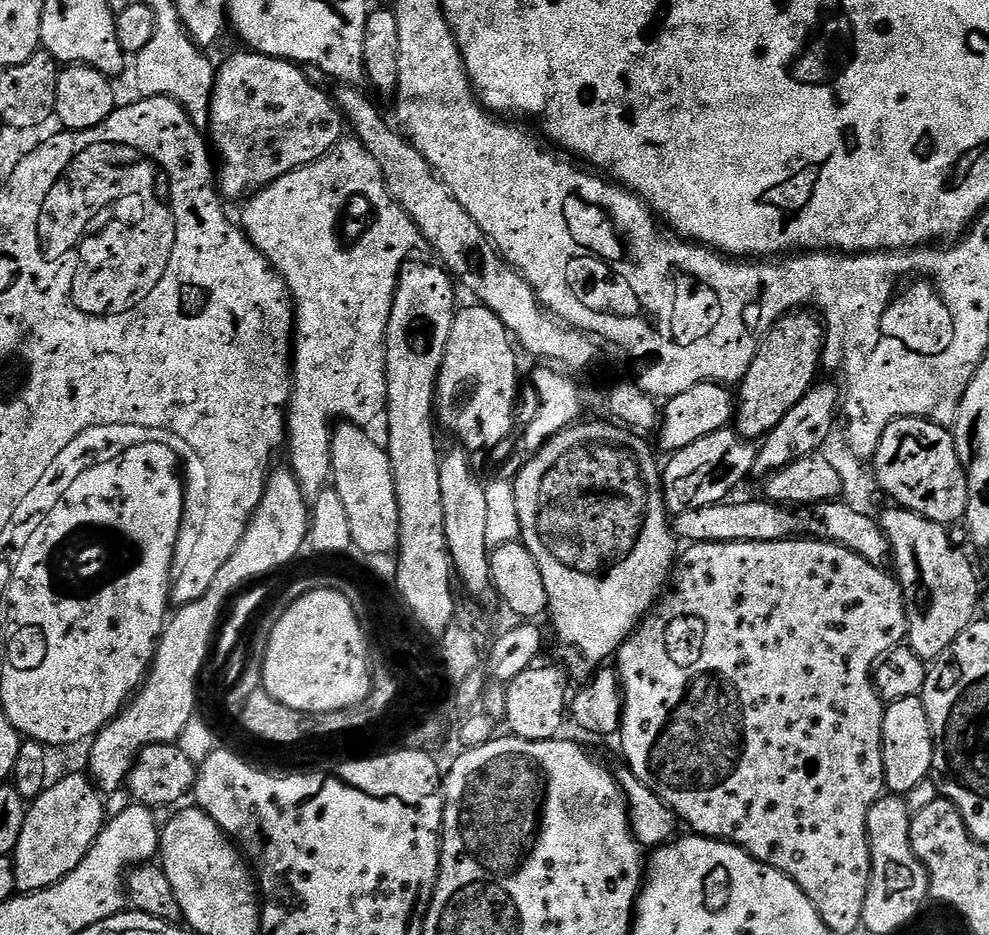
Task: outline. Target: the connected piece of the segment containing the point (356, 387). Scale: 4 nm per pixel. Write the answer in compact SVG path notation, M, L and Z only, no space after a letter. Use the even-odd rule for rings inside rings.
M341 138L326 155L278 178L273 184L266 185L259 192L251 193L243 201L244 213L238 216L238 224L242 229L248 241L261 252L269 262L272 263L272 269L284 279L288 292L292 296L294 305L294 347L290 353L290 363L292 366L292 397L288 399L288 410L286 413L286 453L288 452L287 467L292 469L294 478L305 498L315 498L321 491L329 487L332 478L332 463L330 462L330 442L332 441L332 430L334 421L347 422L349 424L358 424L361 426L371 425L371 420L376 420L385 415L388 407L388 387L386 386L386 374L384 373L384 335L388 329L388 319L392 303L396 297L396 281L400 279L400 269L404 267L408 256L416 247L421 247L422 237L415 222L404 214L400 205L393 200L388 192L386 182L382 178L382 170L378 162L362 146L362 142L355 138ZM351 196L361 196L368 200L372 207L372 225L357 238L356 244L349 248L343 248L340 245L340 236L336 233L336 219L340 216L340 211L344 208L344 203Z

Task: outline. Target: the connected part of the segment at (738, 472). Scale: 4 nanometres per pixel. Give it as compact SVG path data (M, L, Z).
M729 426L714 434L690 442L682 450L671 453L662 468L664 507L673 517L686 514L686 510L702 510L706 506L725 503L728 496L747 477L751 477L757 445L745 440L735 427Z

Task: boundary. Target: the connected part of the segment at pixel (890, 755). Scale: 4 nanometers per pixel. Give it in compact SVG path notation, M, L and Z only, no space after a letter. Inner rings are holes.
M920 696L893 700L885 707L882 738L884 739L884 783L889 793L907 794L910 790L914 790L914 786L918 786L918 782L929 779L934 746L930 734L930 718L926 718L926 706Z

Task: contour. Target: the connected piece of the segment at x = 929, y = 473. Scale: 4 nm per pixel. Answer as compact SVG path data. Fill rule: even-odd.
M903 416L890 422L870 464L879 491L893 496L899 507L945 526L964 520L968 505L968 473L958 458L956 440L945 425L917 416Z

